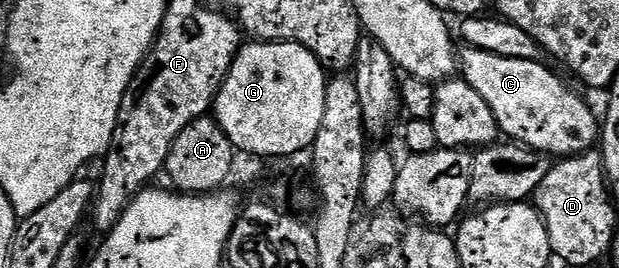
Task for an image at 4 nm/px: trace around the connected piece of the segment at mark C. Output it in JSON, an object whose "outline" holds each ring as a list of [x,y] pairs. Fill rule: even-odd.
{"outline":[[[472,48],[464,49],[464,51],[464,54],[463,51],[461,54],[462,81],[468,82],[481,96],[481,100],[485,100],[489,108],[493,108],[493,116],[497,120],[500,131],[508,139],[559,160],[572,158],[574,154],[586,154],[600,141],[601,122],[598,117],[595,119],[590,104],[581,95],[574,94],[549,67],[543,66],[542,61],[506,58],[497,56],[493,52]]]}

